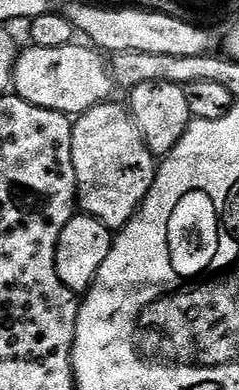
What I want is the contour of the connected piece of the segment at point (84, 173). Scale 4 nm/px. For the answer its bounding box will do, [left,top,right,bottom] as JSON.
[71,102,157,229]

